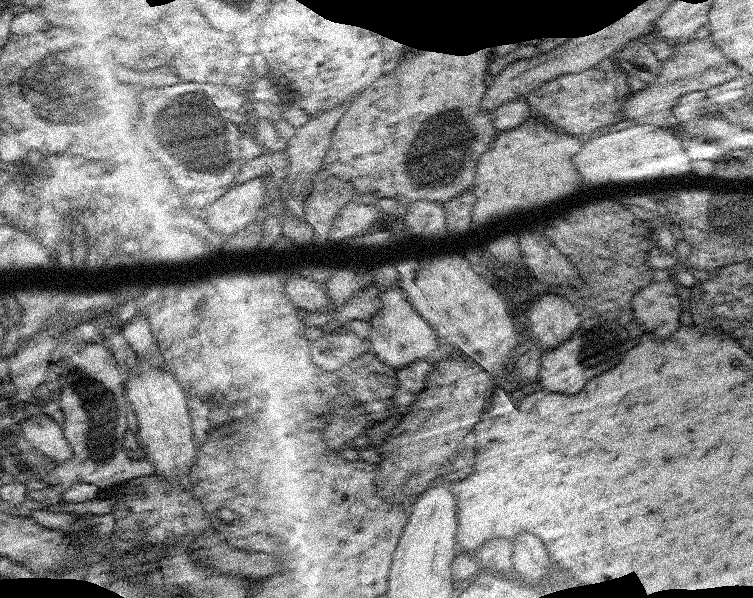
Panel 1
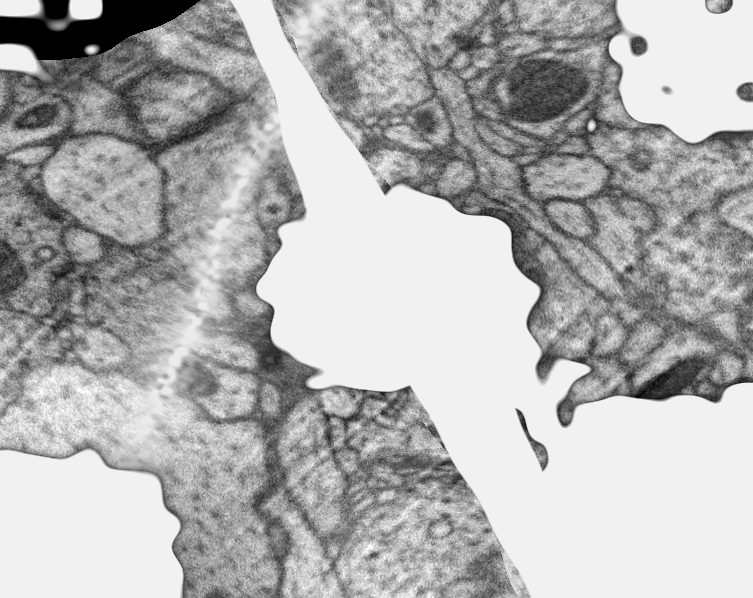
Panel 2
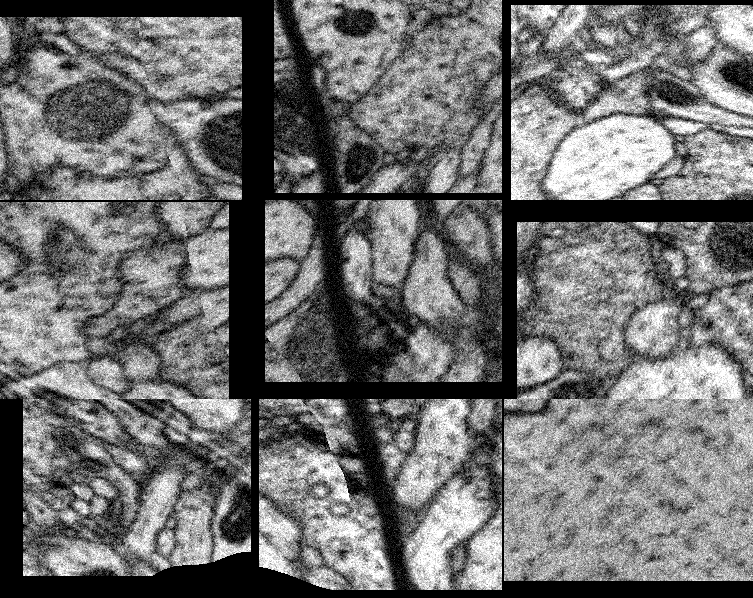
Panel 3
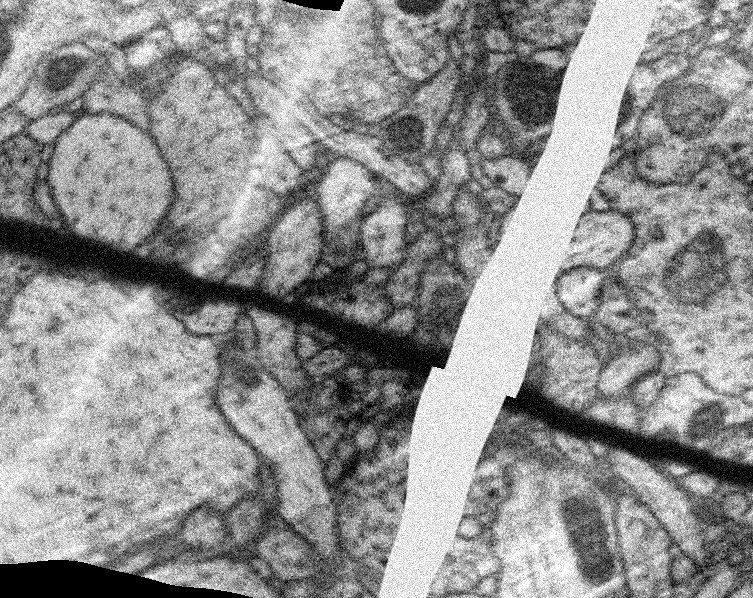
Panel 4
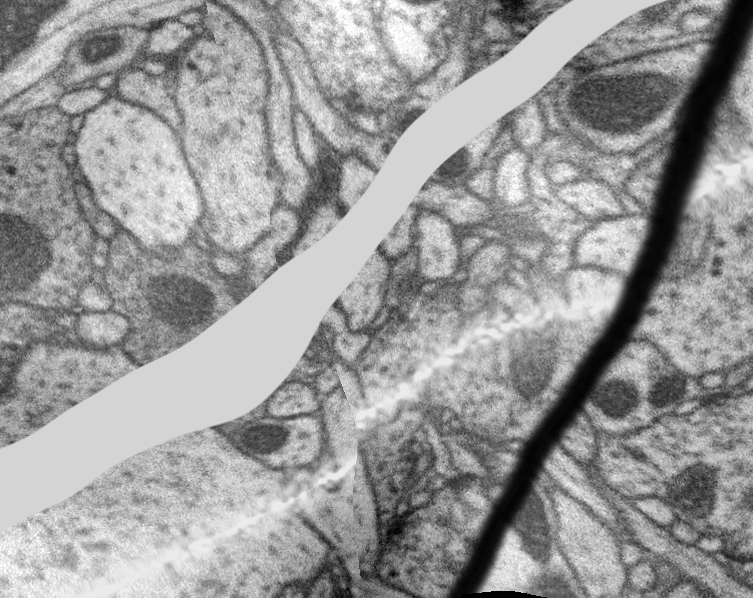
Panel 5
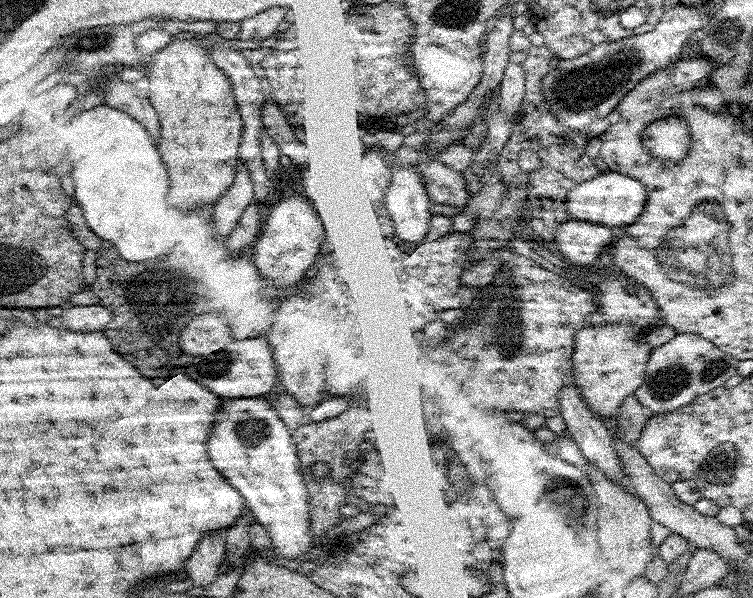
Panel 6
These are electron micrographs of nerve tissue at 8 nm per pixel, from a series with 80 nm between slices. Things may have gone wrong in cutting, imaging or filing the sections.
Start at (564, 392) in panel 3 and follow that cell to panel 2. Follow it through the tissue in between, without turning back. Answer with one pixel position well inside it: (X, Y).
(224, 391)

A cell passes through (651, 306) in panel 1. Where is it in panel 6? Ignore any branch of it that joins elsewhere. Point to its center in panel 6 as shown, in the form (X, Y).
(80, 319)

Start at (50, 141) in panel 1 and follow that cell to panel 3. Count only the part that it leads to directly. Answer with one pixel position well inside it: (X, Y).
(63, 113)

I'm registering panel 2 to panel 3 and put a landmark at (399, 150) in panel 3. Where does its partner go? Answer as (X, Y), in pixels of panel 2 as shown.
(391, 111)

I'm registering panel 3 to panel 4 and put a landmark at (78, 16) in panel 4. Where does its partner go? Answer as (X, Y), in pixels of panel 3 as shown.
(647, 43)

